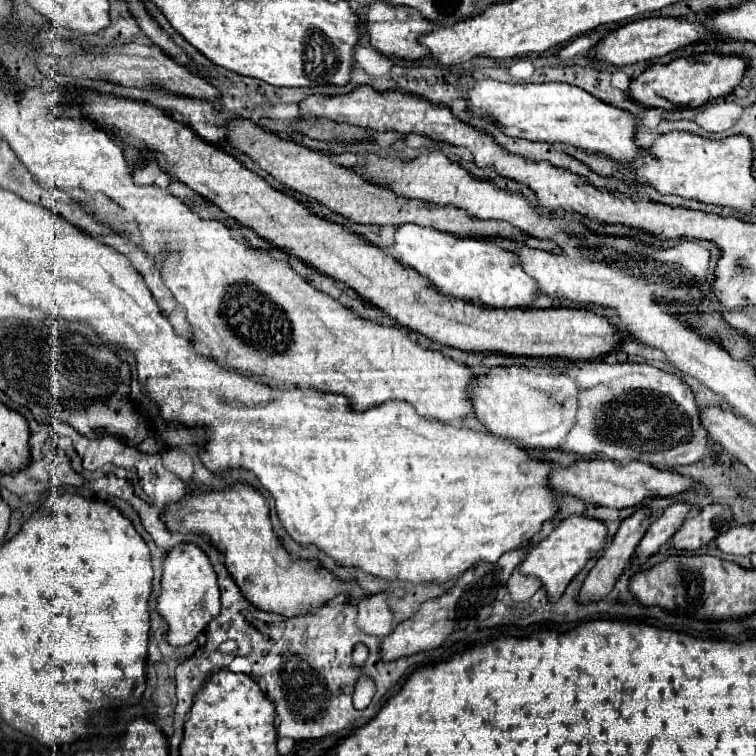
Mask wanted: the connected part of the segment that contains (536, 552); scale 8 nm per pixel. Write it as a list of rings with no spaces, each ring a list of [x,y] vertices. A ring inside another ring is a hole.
[[[570,515],[568,519],[560,521],[558,527],[540,541],[540,545],[534,545],[526,557],[526,561],[520,565],[520,573],[524,575],[536,575],[540,577],[544,589],[548,591],[550,601],[558,601],[568,583],[582,571],[588,559],[596,557],[608,539],[608,529],[602,521],[586,517],[586,515]]]

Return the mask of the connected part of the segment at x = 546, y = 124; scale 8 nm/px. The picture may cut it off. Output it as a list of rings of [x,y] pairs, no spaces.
[[[476,81],[468,91],[466,109],[474,117],[492,117],[506,135],[552,145],[574,145],[590,153],[610,155],[614,161],[630,161],[638,155],[634,143],[636,117],[616,109],[570,83],[500,83]]]

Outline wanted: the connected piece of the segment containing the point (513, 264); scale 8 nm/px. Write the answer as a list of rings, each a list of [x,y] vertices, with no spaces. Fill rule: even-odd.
[[[408,223],[398,227],[396,241],[390,249],[392,253],[398,253],[404,267],[416,269],[438,291],[452,297],[470,299],[472,303],[482,303],[488,307],[528,307],[542,295],[536,281],[522,269],[520,259],[496,241],[476,237],[464,239]]]

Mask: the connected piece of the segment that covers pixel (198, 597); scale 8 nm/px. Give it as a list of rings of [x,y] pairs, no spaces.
[[[178,545],[166,555],[158,611],[168,623],[168,643],[174,647],[192,643],[198,633],[206,631],[210,621],[220,615],[220,587],[216,573],[204,551],[196,545]]]

